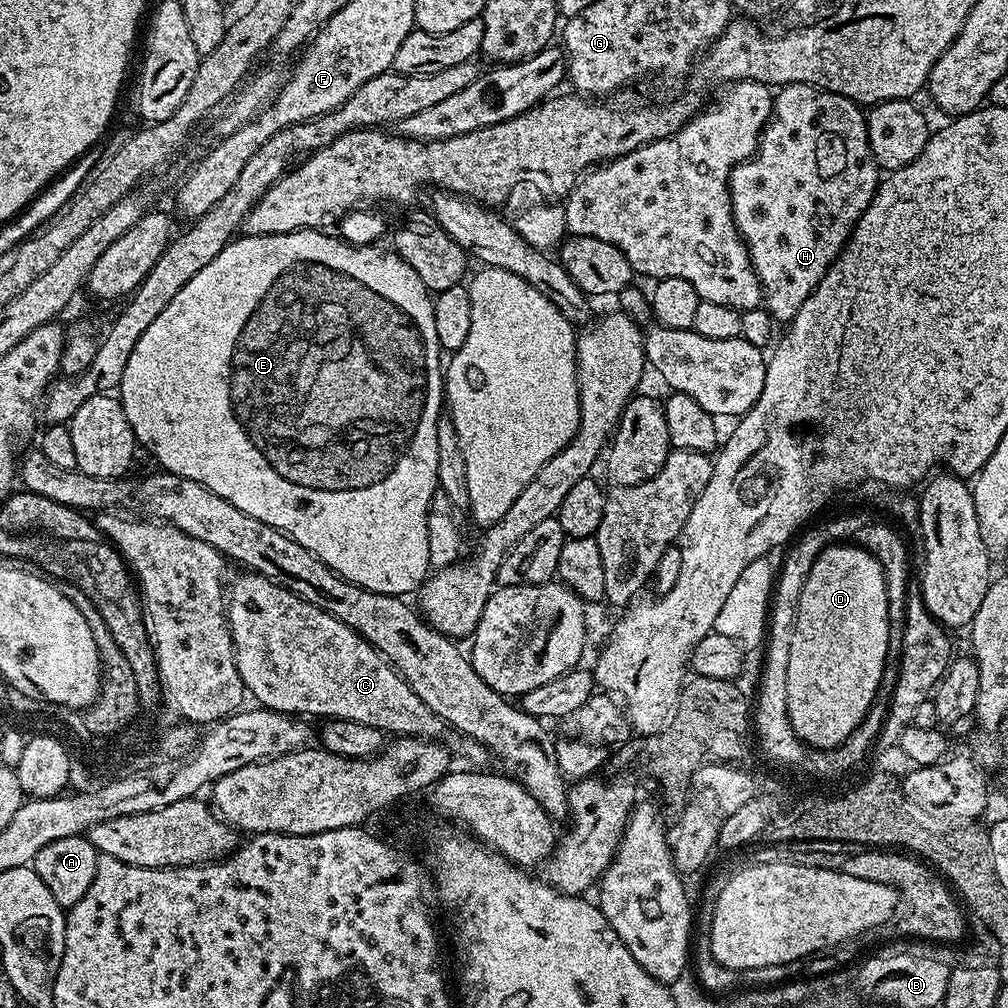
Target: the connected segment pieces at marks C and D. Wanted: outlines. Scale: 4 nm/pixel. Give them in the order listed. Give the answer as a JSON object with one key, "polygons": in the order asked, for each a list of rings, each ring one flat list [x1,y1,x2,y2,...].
{"polygons":[[[251,570,237,578,226,592,228,629,234,642,238,674,242,674,245,689,256,699,257,705,271,708,273,712,299,714,304,718,331,718,353,720,374,726,385,734,440,738,446,732,444,721,412,692,400,673,385,660,377,648,362,638,337,616,331,616,318,606,296,596,288,588]],[[841,542,827,545,818,554,816,561,810,566,810,574,804,579,802,598,798,602,798,610,794,617,794,627,790,633,789,670,786,678,786,706,788,707,790,722,800,740,815,748,838,748,842,741,854,731,864,720,865,714,870,710,876,698,879,682,882,681,883,666,888,659,888,591,884,567,876,561,875,557,855,542]]]}

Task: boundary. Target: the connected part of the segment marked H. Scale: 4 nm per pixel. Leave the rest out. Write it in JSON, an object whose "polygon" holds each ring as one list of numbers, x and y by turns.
{"polygon":[[785,84,775,93,772,102,772,117,765,124,764,131,760,133,756,152,750,159,744,160,732,169,732,175,728,178,728,193,732,203,732,221,736,223,740,238,748,248,748,256,752,259,752,268,760,280,763,307,767,308,777,325,787,325,794,319,802,302,806,302,806,298,810,298,810,294,818,286,818,282,822,282,826,270,830,270,833,262,840,257,840,251,843,250,848,239,852,236,858,218,862,218,862,214,870,206,876,193,876,185,880,183,881,179,881,169,877,168,876,159,872,157,870,150,868,121,865,109,861,105,842,94,828,92,825,88,816,88,813,84]]}

